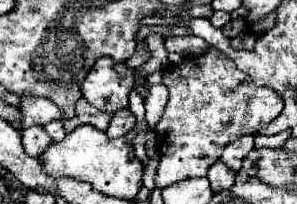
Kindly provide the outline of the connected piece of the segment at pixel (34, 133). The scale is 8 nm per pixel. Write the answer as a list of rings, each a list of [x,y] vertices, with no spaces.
[[[33,126],[33,128],[27,128],[21,132],[23,136],[23,146],[25,146],[25,152],[31,154],[31,156],[39,156],[53,140],[49,138],[49,134],[41,128],[41,126]]]

